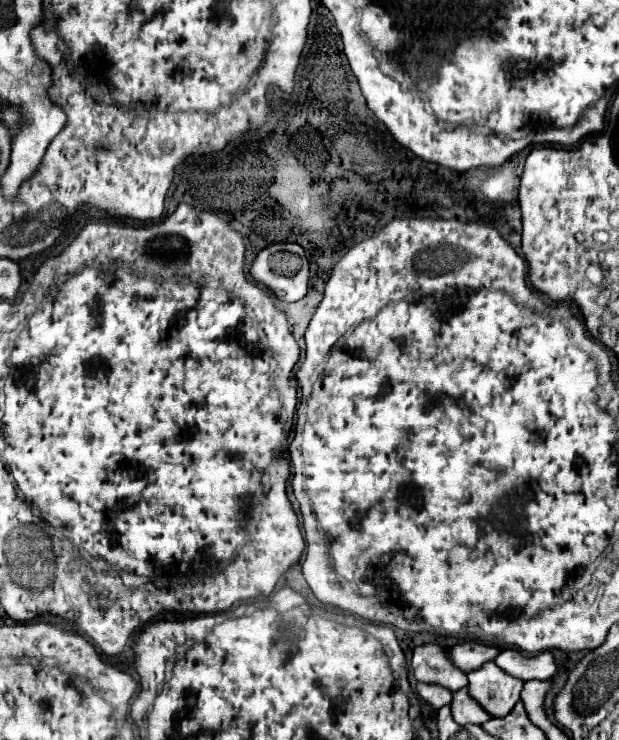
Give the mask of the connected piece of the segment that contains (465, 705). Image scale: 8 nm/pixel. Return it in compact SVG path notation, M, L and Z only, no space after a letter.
M458 690L452 692L452 702L450 702L450 710L452 710L452 718L458 724L484 724L490 720L490 716L468 696L468 692Z

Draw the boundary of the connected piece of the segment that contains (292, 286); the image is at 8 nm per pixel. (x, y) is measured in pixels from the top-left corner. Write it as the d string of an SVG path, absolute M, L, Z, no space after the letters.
M272 244L260 250L250 266L250 274L284 302L296 302L308 292L308 260L298 244Z

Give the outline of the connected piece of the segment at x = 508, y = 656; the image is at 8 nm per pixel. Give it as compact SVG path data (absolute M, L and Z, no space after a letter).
M502 650L496 658L494 664L508 672L510 676L516 676L524 682L528 680L548 680L556 672L556 664L550 652L542 652L536 656L524 656L518 650Z

